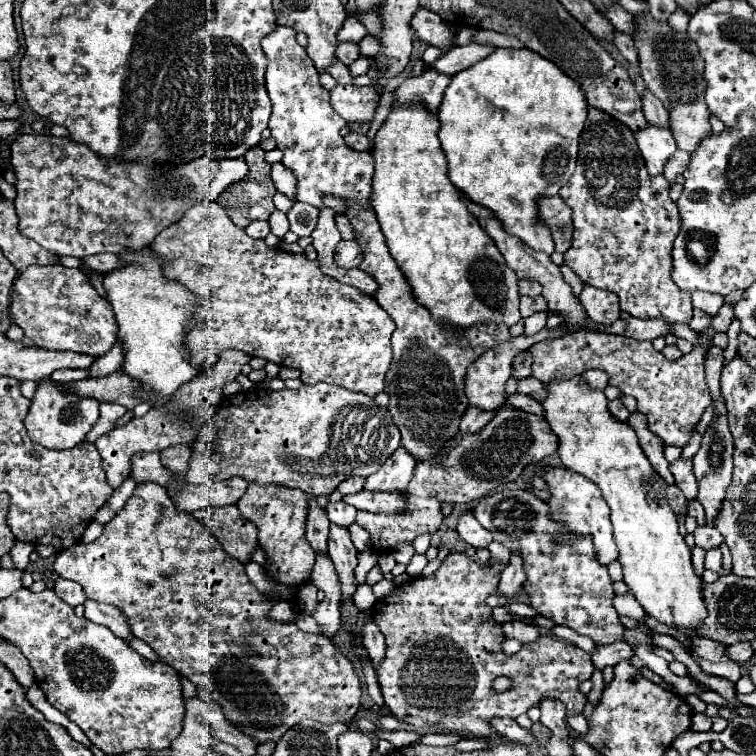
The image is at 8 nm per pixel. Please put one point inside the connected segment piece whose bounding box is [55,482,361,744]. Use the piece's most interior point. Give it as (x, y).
(182, 593)

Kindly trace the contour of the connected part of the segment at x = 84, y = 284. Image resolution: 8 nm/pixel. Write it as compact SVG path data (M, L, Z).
M61 264L29 266L13 284L11 316L13 322L23 328L25 336L45 350L71 350L99 358L117 342L111 304L93 288L79 268L65 268Z

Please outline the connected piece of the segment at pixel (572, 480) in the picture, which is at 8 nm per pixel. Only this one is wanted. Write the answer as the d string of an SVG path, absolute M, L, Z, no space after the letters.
M549 468L543 478L549 484L549 492L551 492L551 500L547 502L551 508L551 516L553 520L565 522L567 528L573 534L591 534L593 542L595 542L595 550L597 556L603 564L611 564L613 560L617 560L617 544L613 540L613 526L611 526L611 518L609 518L609 506L605 504L601 492L595 488L595 484L591 480L587 480L581 474L569 472L567 468Z

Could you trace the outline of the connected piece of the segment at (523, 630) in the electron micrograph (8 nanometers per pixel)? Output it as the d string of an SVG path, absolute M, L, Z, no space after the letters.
M517 618L511 620L511 622L505 622L503 624L503 632L505 632L507 638L517 638L523 644L525 642L533 642L533 640L537 640L541 636L541 632L539 632L537 626L529 624L525 620L517 620Z

